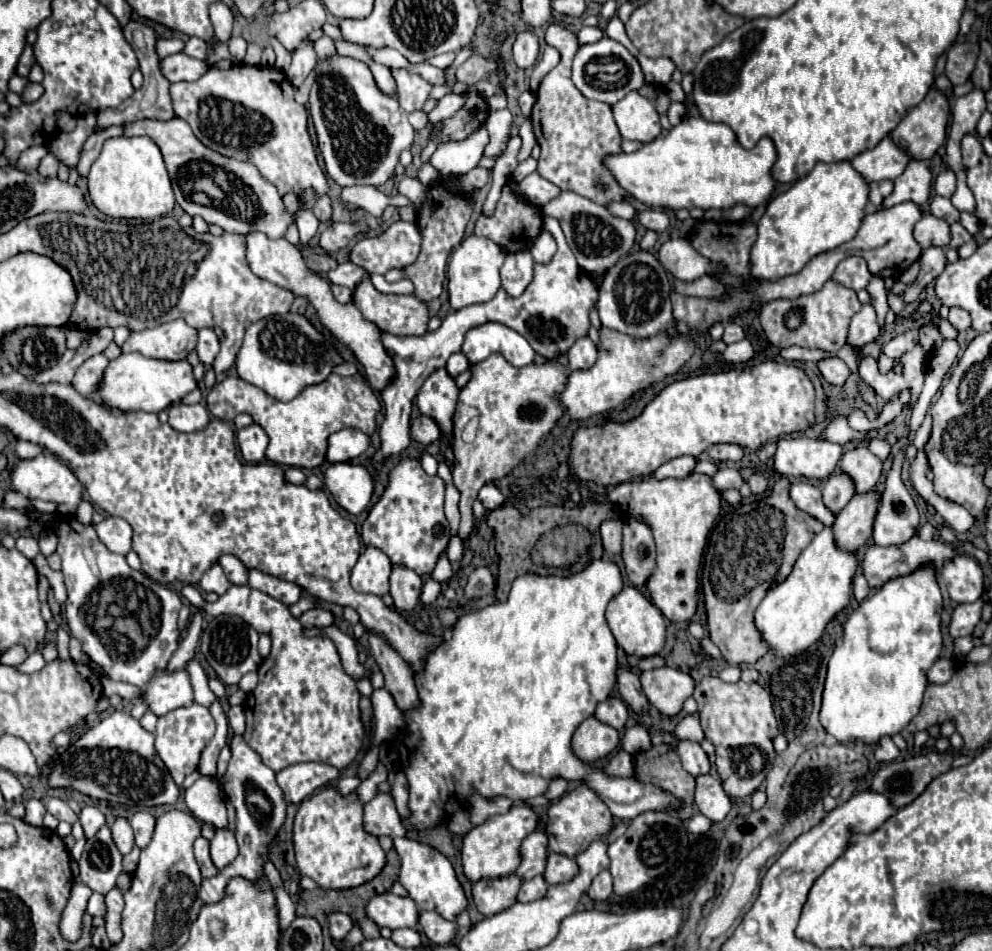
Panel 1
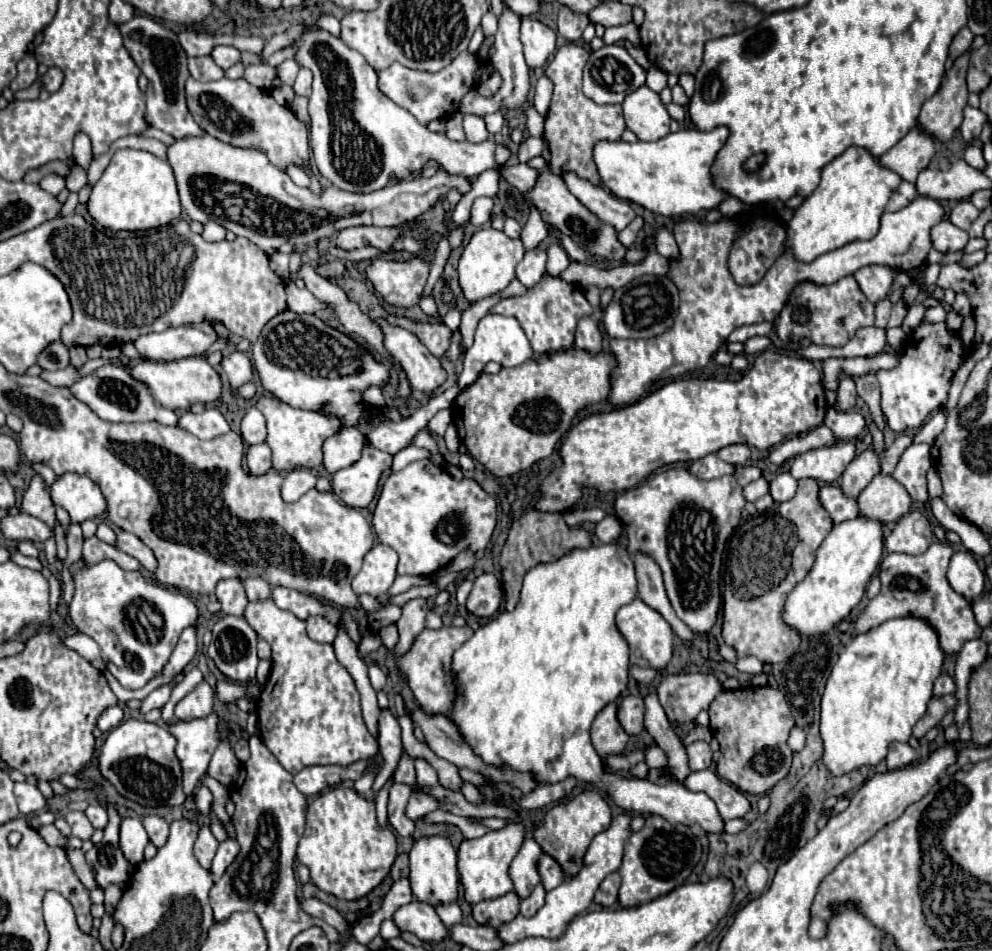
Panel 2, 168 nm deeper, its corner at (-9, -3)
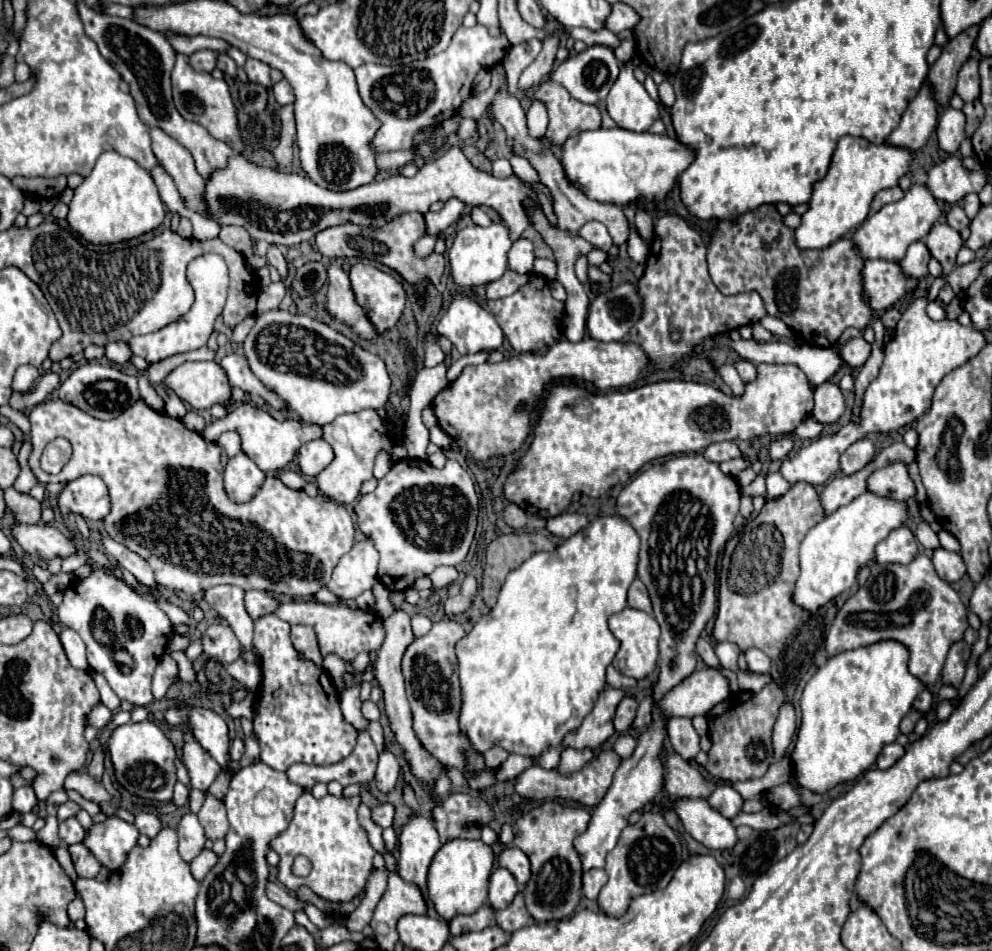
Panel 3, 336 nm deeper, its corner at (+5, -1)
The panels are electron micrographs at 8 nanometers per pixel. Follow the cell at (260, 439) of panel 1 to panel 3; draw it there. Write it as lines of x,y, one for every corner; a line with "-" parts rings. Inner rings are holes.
244,454
230,458
224,472
224,490
232,502
250,502
260,490
266,474

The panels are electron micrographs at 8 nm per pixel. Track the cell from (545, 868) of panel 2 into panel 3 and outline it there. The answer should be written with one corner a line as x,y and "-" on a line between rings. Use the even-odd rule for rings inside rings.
508,846
498,854
498,866
506,868
518,882
520,890
526,886
528,878
530,878
530,862
528,856
516,848
516,846

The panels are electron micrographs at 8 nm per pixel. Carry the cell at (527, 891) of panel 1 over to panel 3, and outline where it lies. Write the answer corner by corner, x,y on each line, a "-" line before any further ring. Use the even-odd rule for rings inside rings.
518,894
508,908
496,912
496,922
498,922
498,926
500,926
504,932
508,932
508,934
512,934
512,932
516,932
516,930
532,924
532,918
530,918
528,912
526,912
522,894

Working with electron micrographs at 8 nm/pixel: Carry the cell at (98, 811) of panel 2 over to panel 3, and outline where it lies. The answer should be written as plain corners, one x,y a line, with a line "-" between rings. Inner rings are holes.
66,802
66,804
60,804
60,806
58,806
56,818
58,818
58,822
62,822
62,820
74,816
76,812
78,812
78,804
76,804
76,802

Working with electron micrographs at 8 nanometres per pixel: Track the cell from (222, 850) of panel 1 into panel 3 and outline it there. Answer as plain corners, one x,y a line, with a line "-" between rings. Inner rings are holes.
202,850
192,862
190,862
190,870
192,870
192,876
200,882
204,880
204,876
208,874
208,870
218,862
218,856
212,852
212,850

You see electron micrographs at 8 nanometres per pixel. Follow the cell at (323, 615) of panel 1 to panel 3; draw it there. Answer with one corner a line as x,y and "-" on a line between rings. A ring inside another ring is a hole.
292,626
292,644
300,658
308,658
310,662
316,662
316,666
322,668
322,656
318,650
316,634
310,626

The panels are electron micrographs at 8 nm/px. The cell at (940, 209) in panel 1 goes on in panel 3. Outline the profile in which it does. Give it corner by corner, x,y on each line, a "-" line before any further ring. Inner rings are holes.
954,206
954,208
948,212
946,220
948,220
948,224
950,224
954,230
962,230
962,228
970,226
970,220
968,220
966,212
964,212
960,206

